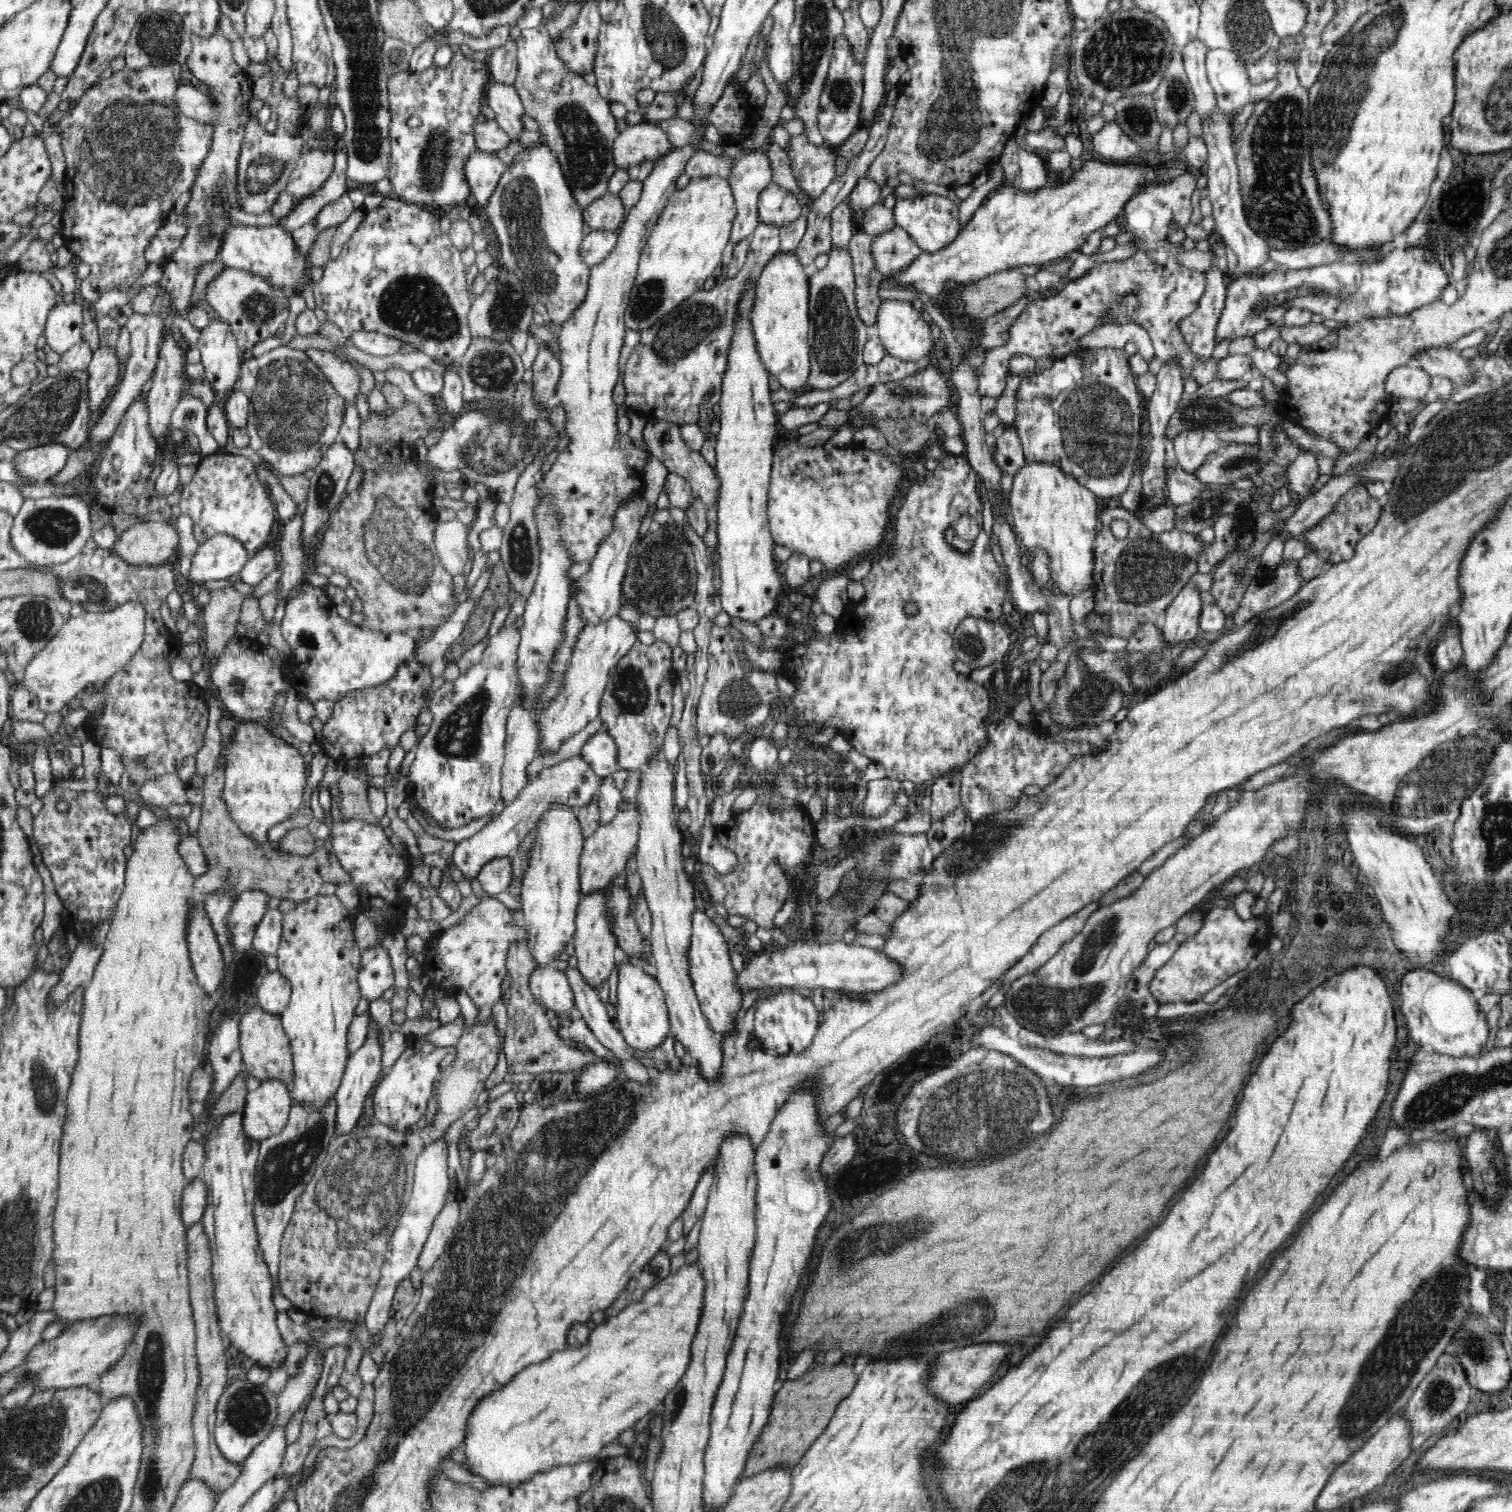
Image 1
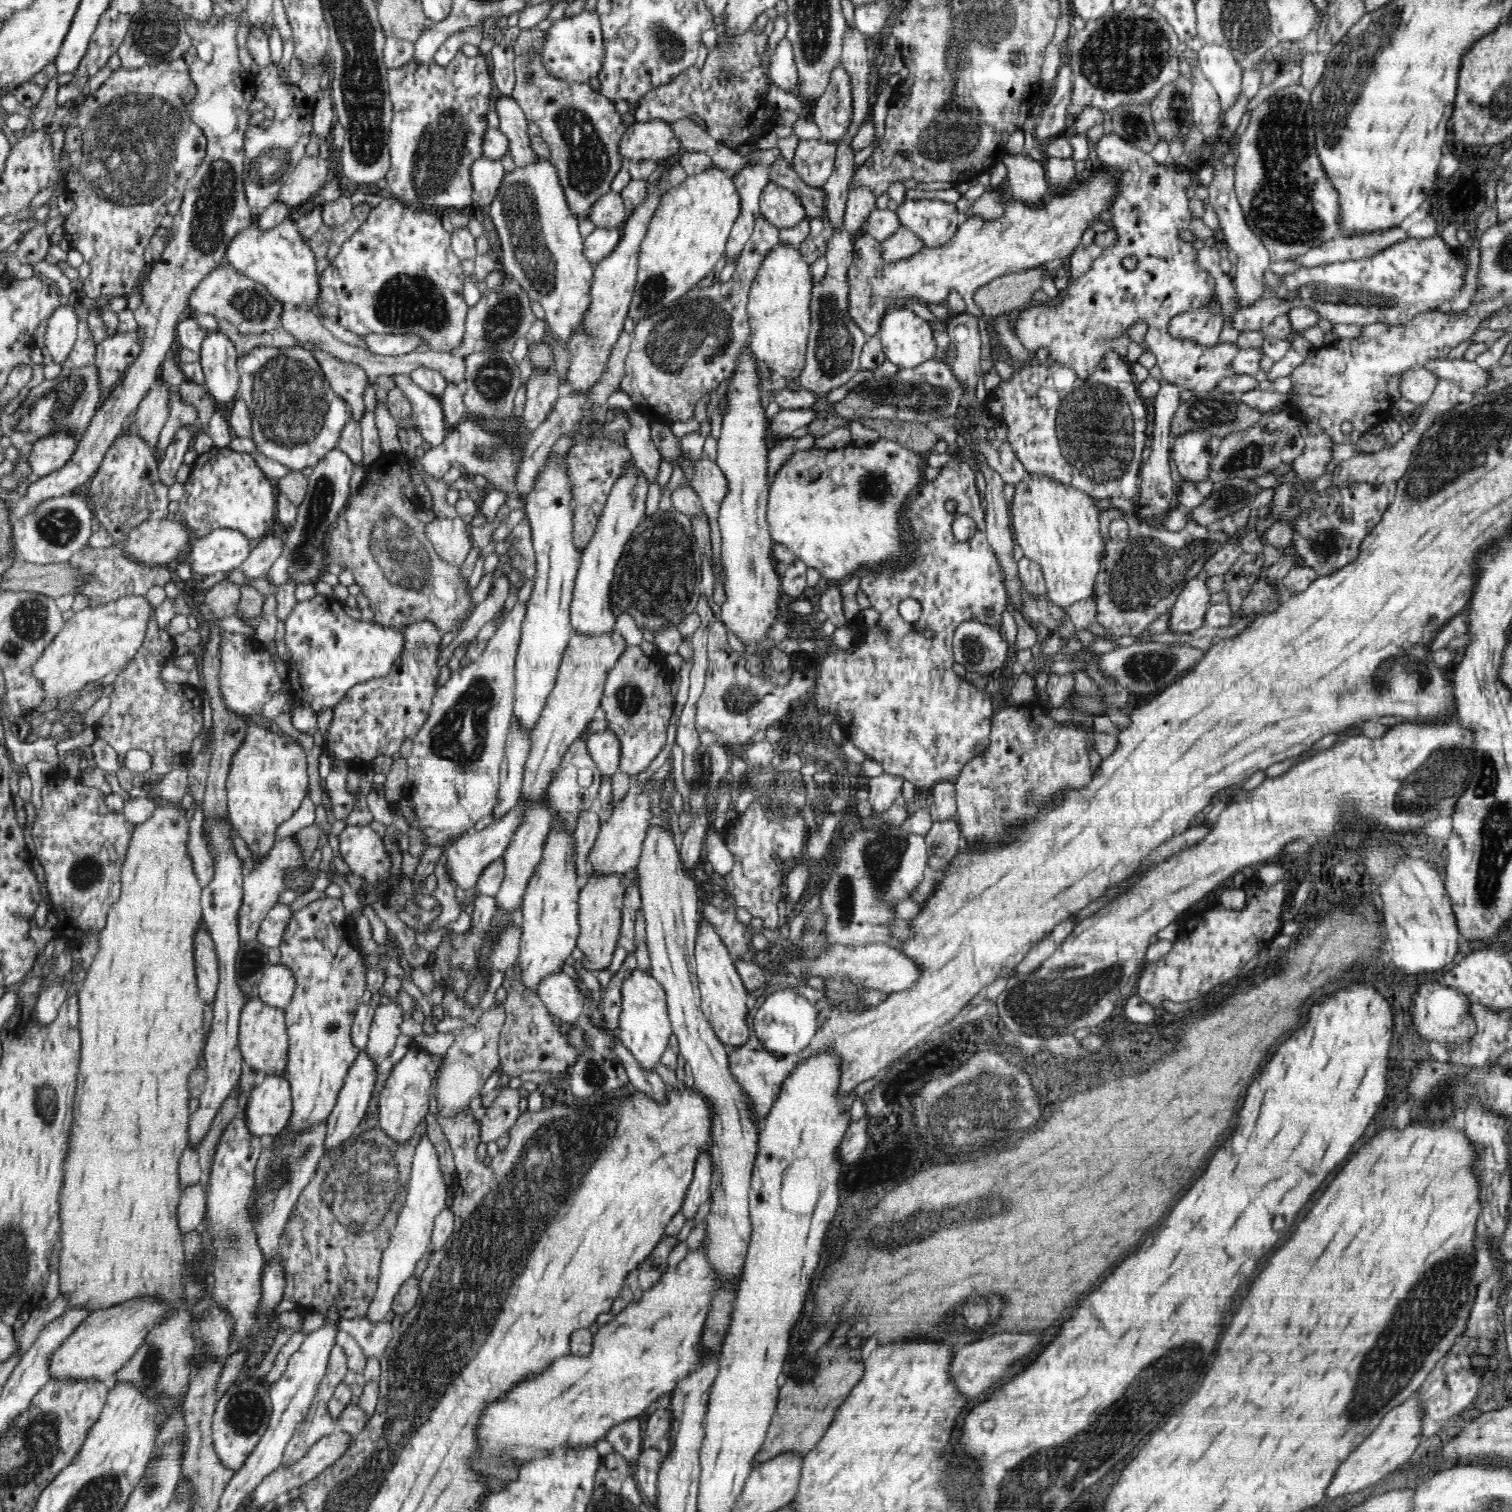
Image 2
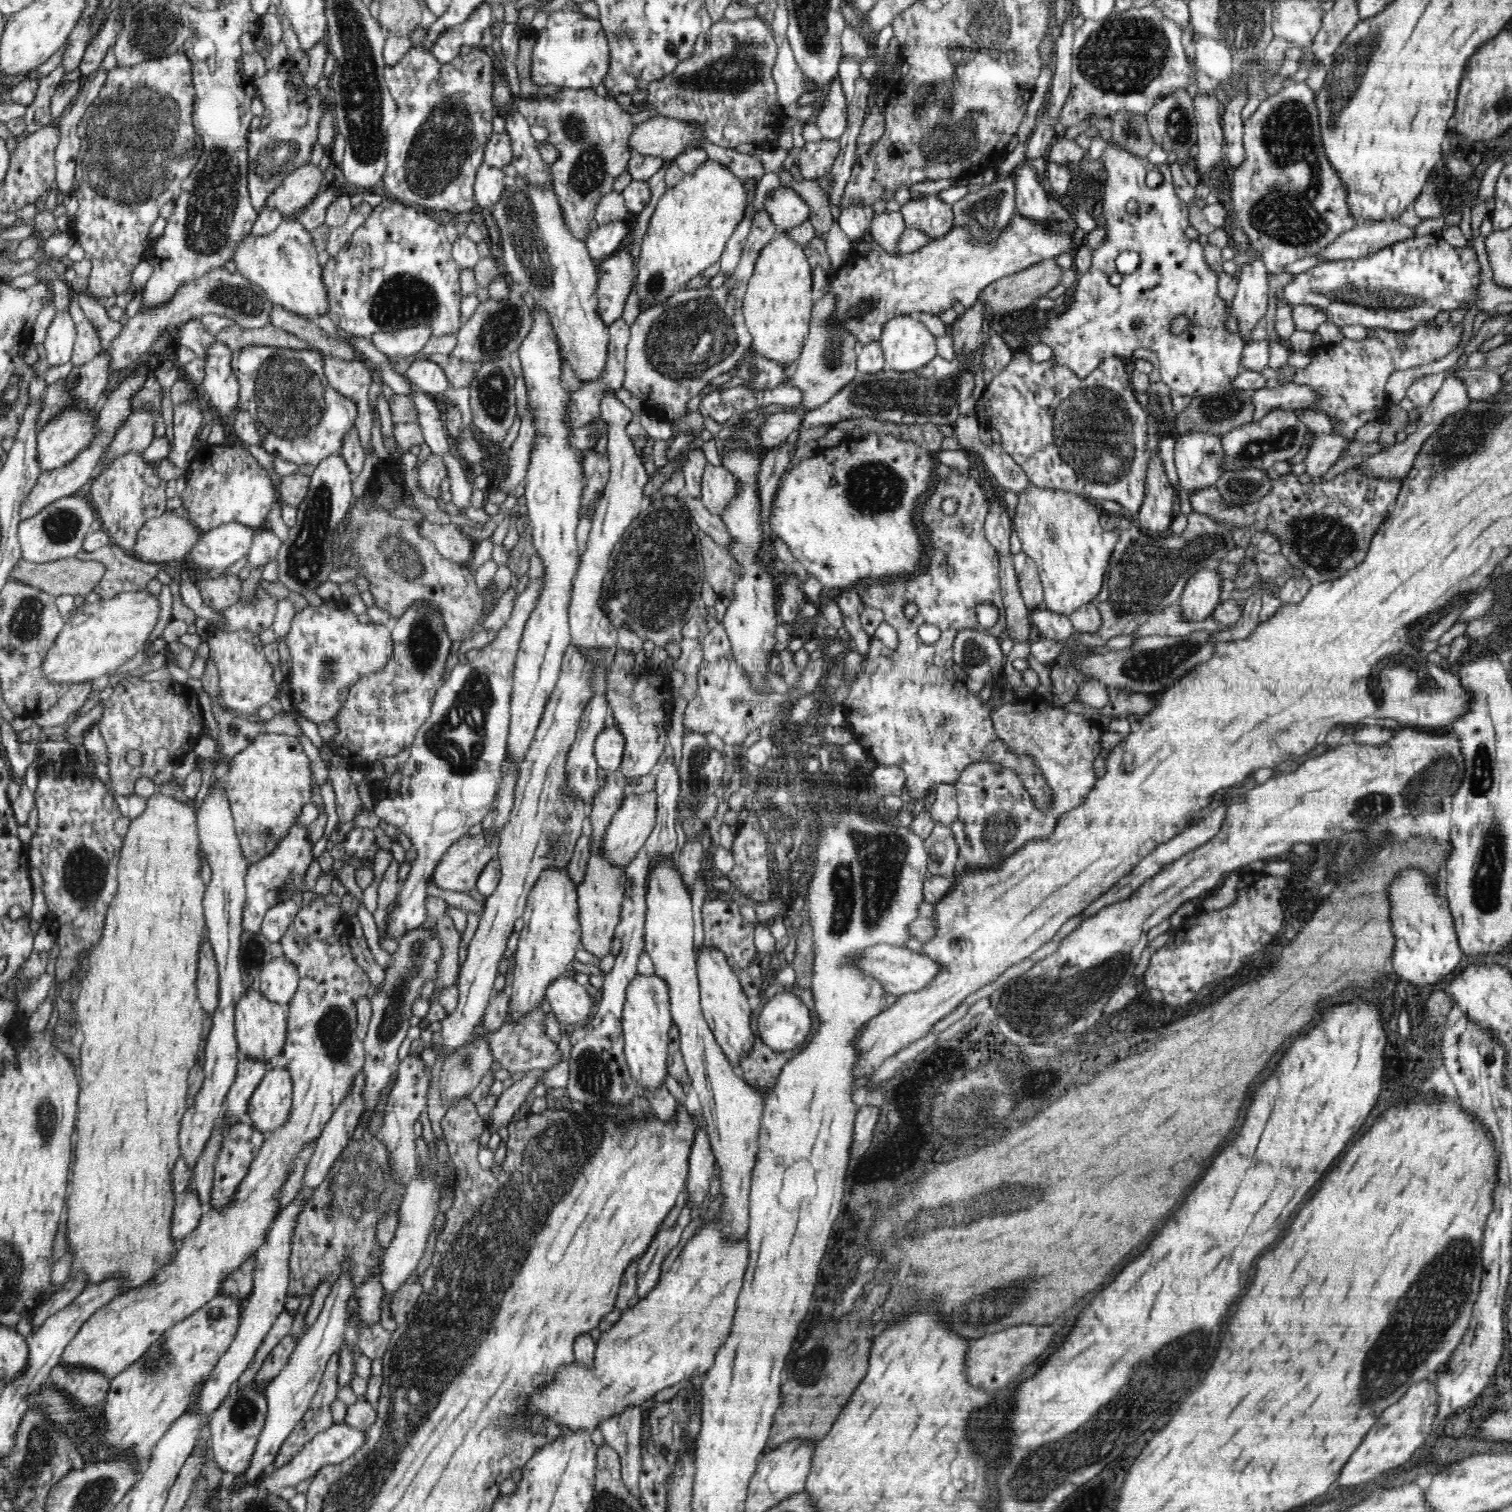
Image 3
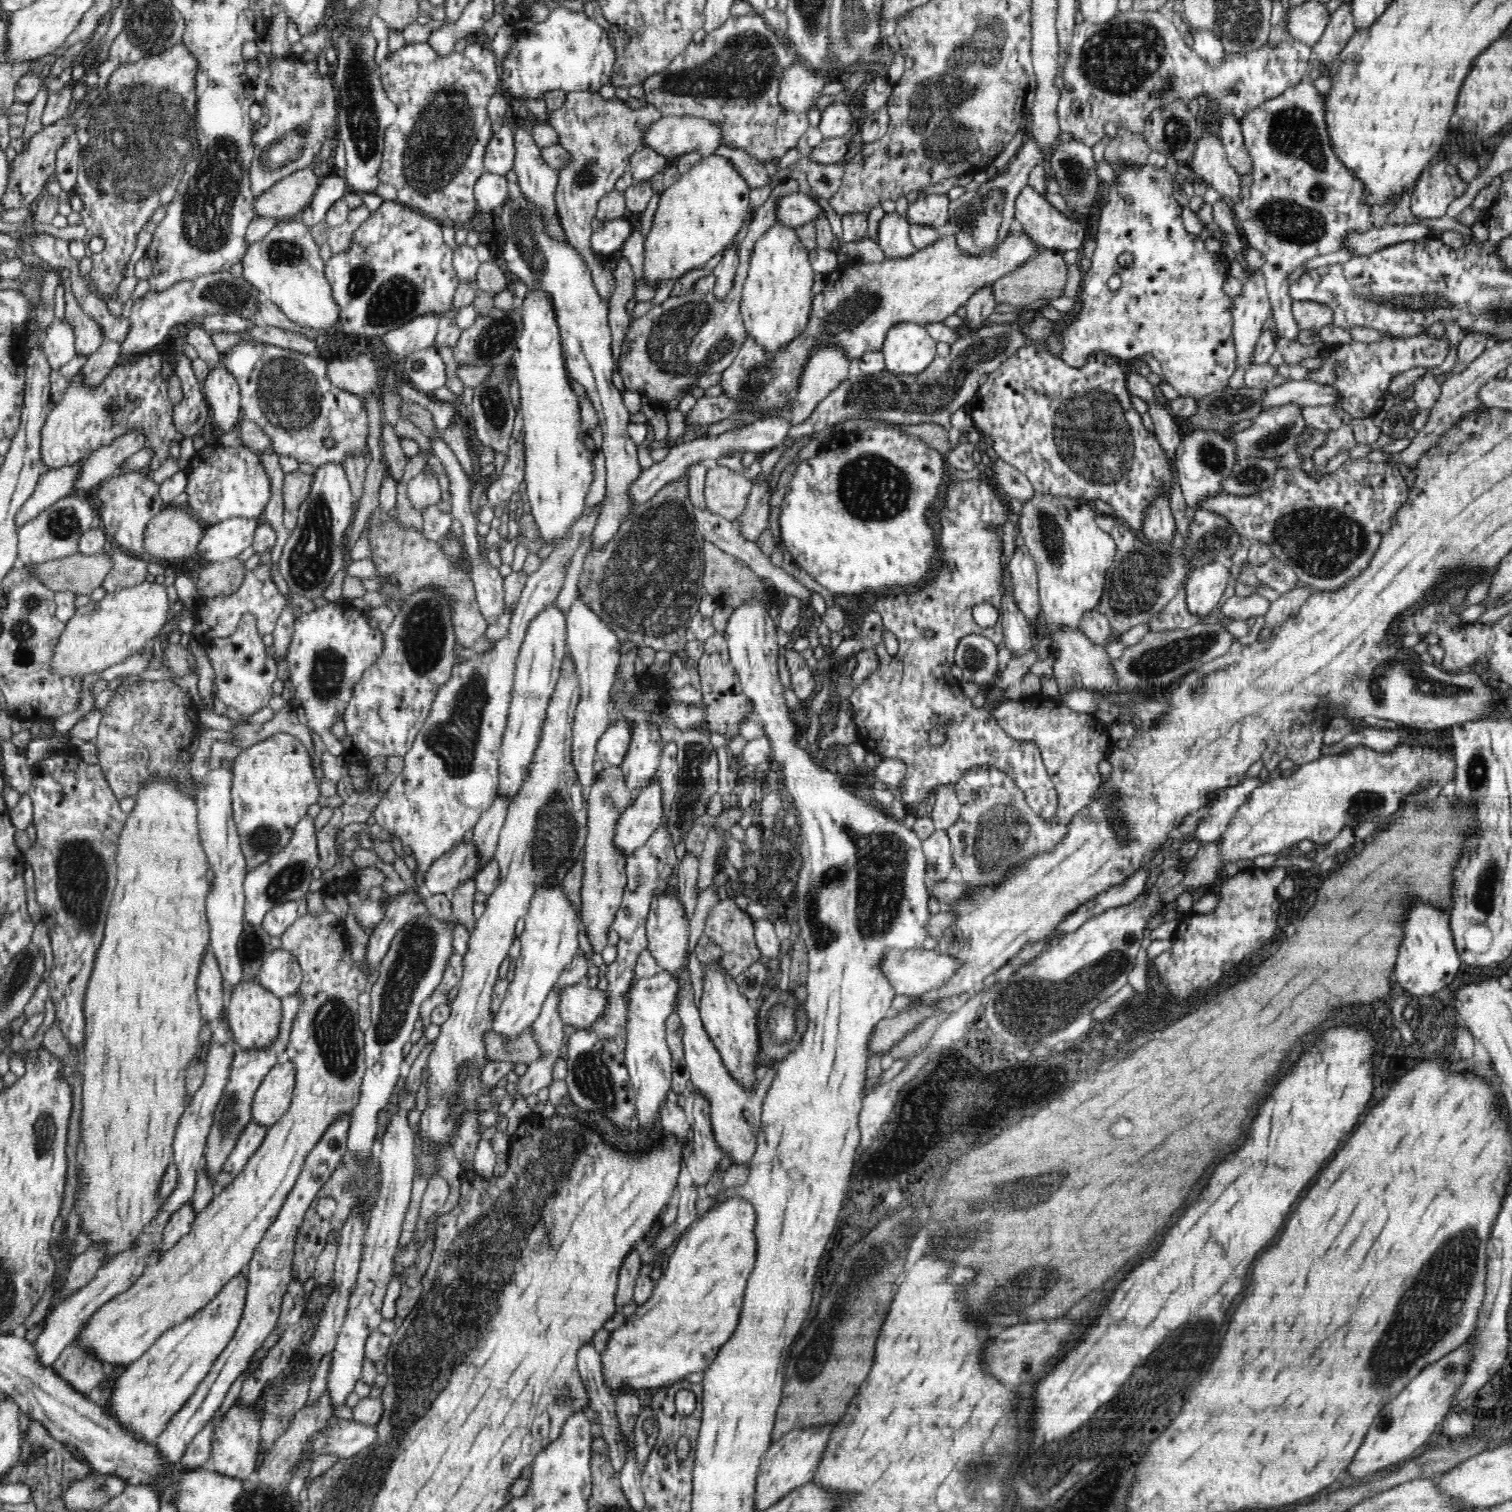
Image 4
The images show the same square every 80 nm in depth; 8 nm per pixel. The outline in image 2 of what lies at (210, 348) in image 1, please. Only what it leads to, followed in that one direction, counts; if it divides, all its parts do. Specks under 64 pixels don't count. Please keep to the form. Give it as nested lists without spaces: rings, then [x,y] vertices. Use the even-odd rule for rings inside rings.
[[[219,330],[210,332],[200,346],[204,385],[219,409],[224,412],[238,396],[240,373],[234,343]]]

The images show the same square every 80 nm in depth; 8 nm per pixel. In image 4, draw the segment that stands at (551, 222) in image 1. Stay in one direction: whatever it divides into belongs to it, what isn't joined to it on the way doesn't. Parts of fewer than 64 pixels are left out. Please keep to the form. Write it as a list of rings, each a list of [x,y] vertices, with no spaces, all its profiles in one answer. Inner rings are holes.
[[[523,194],[519,197],[509,195],[499,214],[505,230],[503,254],[508,272],[522,280],[528,289],[542,289],[548,293],[556,313],[568,375],[584,386],[599,418],[603,434],[601,449],[606,457],[607,492],[593,531],[592,548],[600,550],[614,538],[622,522],[634,514],[636,505],[628,495],[628,488],[632,488],[642,470],[638,462],[637,446],[626,431],[630,413],[624,405],[623,392],[612,384],[614,357],[608,305],[600,298],[590,269],[580,259],[576,249],[566,239],[557,240],[545,232],[539,208],[533,202],[526,200]],[[580,595],[567,612],[566,630],[567,648],[571,653],[580,685],[580,700],[575,710],[571,738],[572,765],[576,771],[578,787],[581,788],[581,796],[583,800],[587,800],[590,786],[596,776],[592,767],[597,758],[598,741],[611,724],[608,704],[610,704],[610,692],[619,666],[621,648],[616,633],[588,609],[588,605],[584,604]]]

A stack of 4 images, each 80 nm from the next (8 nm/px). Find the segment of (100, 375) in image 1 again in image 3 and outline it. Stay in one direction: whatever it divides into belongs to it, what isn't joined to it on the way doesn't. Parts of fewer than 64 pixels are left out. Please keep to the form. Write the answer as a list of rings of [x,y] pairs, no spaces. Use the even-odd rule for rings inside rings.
[[[224,267],[212,270],[198,280],[181,284],[168,302],[140,309],[138,313],[127,320],[120,334],[107,344],[101,344],[102,351],[108,351],[110,355],[110,373],[119,370],[134,370],[136,362],[140,362],[140,356],[146,354],[152,346],[152,342],[160,336],[162,330],[176,327],[192,319],[200,319],[204,315],[217,314],[234,319],[242,329],[262,328],[270,324],[269,314],[274,306],[270,298],[266,296],[264,289],[250,282],[244,275],[236,272],[228,272]]]

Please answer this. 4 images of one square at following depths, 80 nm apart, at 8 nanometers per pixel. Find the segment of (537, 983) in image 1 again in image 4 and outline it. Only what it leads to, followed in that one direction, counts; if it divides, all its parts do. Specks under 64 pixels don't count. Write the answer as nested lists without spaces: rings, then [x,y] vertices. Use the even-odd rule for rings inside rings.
[[[581,982],[560,991],[559,1014],[564,1025],[584,1030],[603,1016],[608,1004],[609,997],[603,984],[590,988]]]

